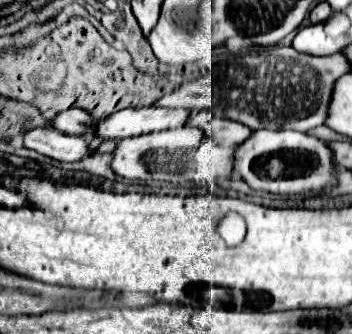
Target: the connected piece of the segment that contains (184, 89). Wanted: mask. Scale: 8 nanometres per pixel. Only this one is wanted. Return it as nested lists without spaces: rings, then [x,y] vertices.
[[[200,77],[200,79],[180,85],[166,97],[158,99],[154,105],[156,107],[174,107],[174,109],[190,109],[190,107],[210,109],[214,105],[214,95],[210,95],[210,83],[206,83],[206,79]]]

